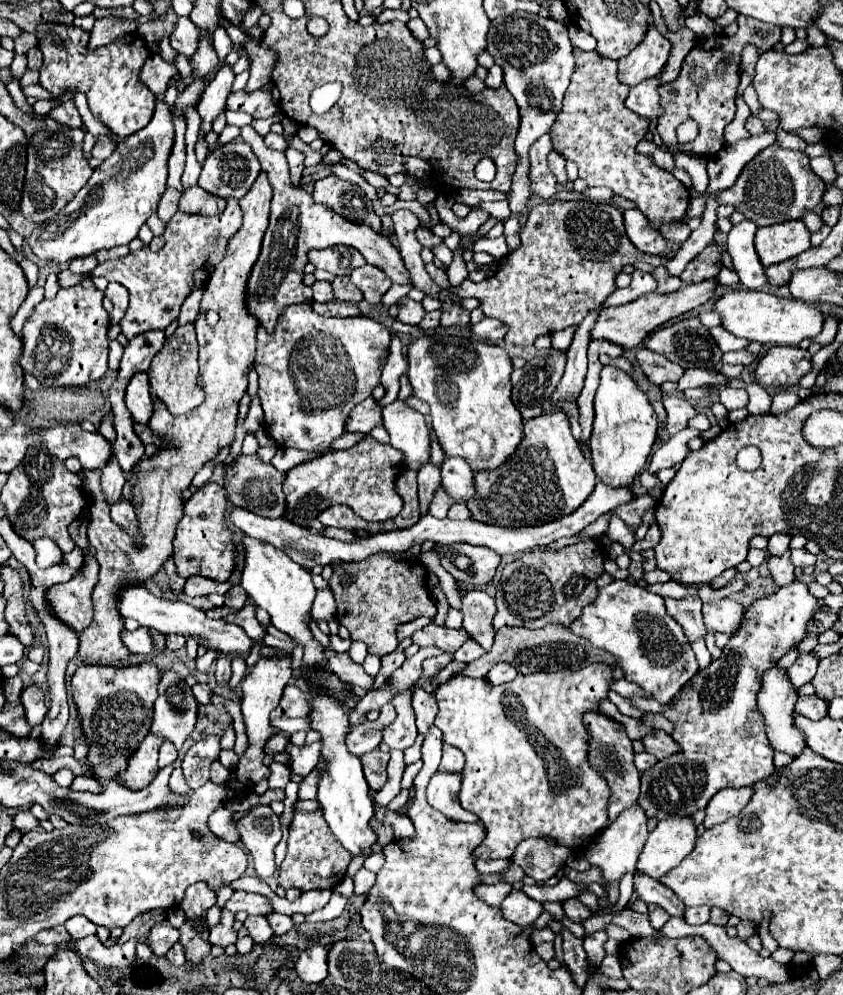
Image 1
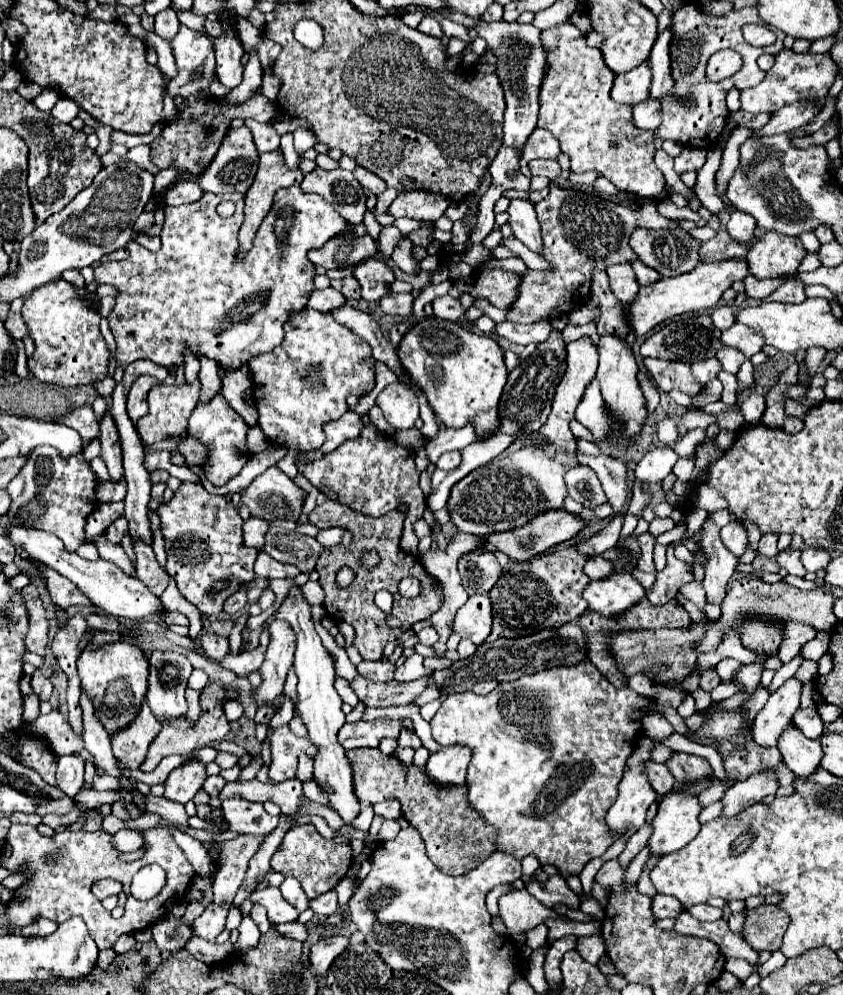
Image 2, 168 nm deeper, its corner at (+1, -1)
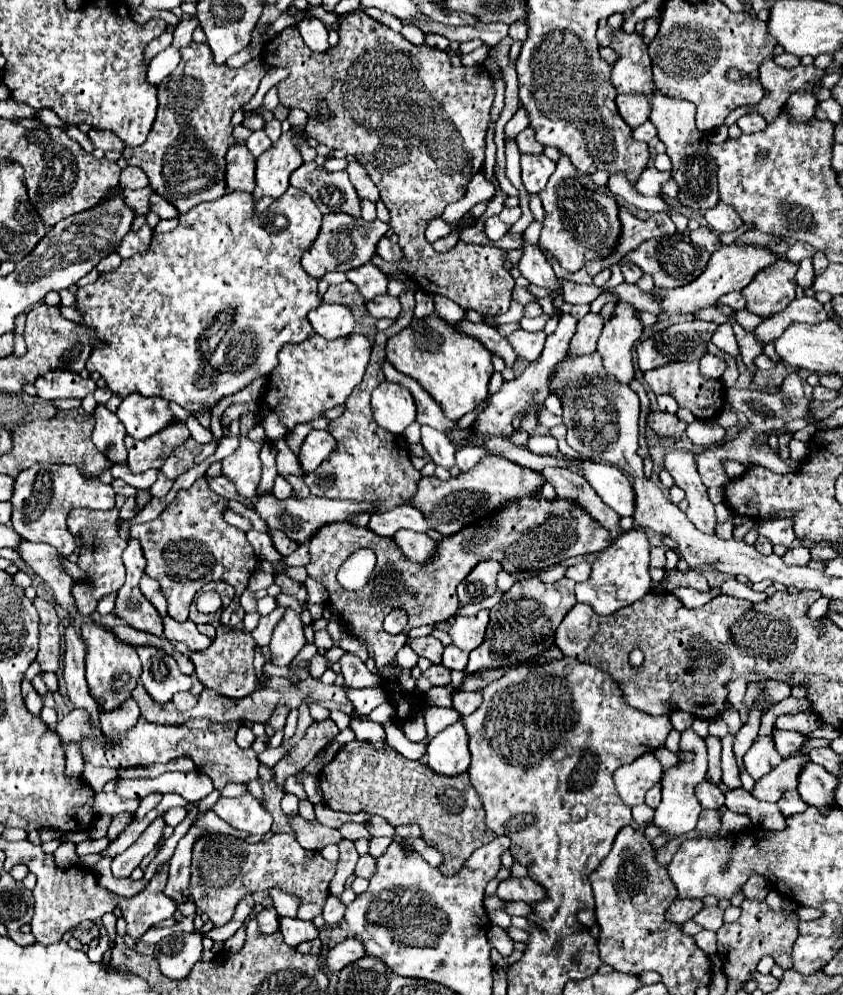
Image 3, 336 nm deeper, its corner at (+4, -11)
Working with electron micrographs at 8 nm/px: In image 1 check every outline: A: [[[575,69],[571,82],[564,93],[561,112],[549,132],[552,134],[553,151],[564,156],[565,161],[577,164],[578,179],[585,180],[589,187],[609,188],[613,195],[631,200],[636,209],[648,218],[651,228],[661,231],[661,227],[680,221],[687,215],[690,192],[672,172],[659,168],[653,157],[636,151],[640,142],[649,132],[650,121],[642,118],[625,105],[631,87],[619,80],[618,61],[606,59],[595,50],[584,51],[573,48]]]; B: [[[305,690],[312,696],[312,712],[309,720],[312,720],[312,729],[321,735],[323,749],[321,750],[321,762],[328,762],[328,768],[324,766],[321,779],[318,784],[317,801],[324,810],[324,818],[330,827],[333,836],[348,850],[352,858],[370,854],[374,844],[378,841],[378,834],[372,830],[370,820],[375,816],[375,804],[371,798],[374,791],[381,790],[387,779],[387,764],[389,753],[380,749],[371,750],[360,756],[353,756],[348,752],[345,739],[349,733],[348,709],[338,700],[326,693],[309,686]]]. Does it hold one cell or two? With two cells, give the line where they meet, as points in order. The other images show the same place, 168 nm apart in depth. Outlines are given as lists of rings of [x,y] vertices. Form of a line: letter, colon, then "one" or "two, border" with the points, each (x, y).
A: one
B: two, border (359, 757), (363, 776), (372, 791)

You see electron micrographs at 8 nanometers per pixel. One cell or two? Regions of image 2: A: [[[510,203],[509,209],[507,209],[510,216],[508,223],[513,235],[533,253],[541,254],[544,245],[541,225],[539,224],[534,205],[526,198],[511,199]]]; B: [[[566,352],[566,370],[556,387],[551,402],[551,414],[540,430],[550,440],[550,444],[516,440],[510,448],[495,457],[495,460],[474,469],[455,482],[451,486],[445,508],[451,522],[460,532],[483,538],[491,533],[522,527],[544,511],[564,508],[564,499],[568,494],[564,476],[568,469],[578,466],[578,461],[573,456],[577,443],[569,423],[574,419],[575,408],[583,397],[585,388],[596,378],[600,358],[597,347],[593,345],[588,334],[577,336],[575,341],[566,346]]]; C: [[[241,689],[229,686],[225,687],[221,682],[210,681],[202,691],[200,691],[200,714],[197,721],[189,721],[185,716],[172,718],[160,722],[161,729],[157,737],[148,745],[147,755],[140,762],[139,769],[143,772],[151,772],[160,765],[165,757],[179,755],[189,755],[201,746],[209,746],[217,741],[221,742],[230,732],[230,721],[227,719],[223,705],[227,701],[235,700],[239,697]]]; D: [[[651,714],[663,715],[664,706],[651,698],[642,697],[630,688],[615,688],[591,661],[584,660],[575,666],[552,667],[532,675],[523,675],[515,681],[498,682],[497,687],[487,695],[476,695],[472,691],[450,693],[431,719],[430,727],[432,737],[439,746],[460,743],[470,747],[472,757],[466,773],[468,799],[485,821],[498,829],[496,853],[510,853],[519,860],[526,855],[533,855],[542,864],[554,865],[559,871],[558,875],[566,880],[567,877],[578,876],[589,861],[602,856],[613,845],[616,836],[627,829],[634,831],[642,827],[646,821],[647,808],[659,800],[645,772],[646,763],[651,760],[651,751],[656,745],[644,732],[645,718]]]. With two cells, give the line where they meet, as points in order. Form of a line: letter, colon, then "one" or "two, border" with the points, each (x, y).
A: one
B: one
C: one
D: two, border (644, 734), (623, 765), (615, 800), (605, 815), (606, 823), (615, 836)

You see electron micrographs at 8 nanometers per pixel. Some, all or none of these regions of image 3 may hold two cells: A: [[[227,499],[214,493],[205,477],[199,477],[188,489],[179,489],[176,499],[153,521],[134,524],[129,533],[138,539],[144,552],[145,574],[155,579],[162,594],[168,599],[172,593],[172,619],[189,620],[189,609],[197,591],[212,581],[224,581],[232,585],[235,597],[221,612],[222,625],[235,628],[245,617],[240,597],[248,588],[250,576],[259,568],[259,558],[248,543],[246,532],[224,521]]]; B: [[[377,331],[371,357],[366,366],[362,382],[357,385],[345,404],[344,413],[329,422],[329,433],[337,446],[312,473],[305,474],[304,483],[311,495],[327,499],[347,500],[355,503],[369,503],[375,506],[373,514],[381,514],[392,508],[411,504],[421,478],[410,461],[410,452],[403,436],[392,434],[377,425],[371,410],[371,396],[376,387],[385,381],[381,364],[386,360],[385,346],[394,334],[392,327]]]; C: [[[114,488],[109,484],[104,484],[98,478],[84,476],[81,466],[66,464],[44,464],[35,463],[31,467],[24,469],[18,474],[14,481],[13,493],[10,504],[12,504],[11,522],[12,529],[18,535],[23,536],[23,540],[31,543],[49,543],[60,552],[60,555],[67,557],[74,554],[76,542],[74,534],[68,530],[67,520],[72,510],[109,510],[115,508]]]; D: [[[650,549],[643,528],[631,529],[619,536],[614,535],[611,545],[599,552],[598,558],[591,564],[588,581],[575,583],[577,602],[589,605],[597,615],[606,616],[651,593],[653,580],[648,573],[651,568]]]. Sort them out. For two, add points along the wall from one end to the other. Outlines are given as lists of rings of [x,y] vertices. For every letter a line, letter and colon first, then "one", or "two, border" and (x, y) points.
A: one
B: one
C: one
D: one

